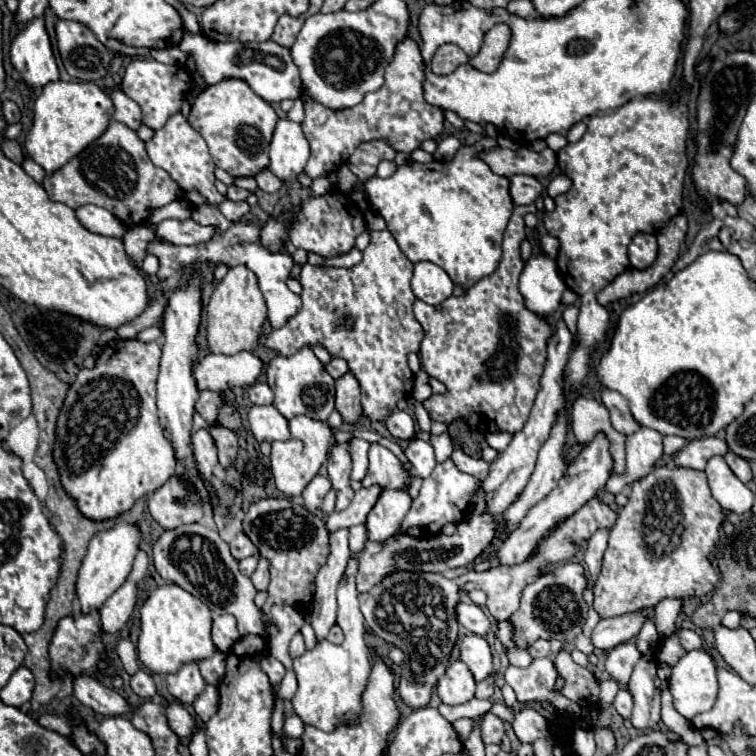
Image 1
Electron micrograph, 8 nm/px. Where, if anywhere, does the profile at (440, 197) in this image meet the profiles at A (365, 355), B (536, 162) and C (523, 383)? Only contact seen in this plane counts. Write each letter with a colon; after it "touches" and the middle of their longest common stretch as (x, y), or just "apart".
A: touches (398, 246)
B: touches (488, 164)
C: touches (501, 253)

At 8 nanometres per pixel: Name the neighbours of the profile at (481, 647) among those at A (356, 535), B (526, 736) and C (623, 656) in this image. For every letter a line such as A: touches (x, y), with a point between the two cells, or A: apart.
A: apart
B: apart
C: apart

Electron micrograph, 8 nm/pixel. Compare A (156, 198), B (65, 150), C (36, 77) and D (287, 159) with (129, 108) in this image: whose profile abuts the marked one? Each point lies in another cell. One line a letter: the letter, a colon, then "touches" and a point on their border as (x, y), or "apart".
A: touches (124, 124)
B: touches (113, 105)
C: apart
D: apart

